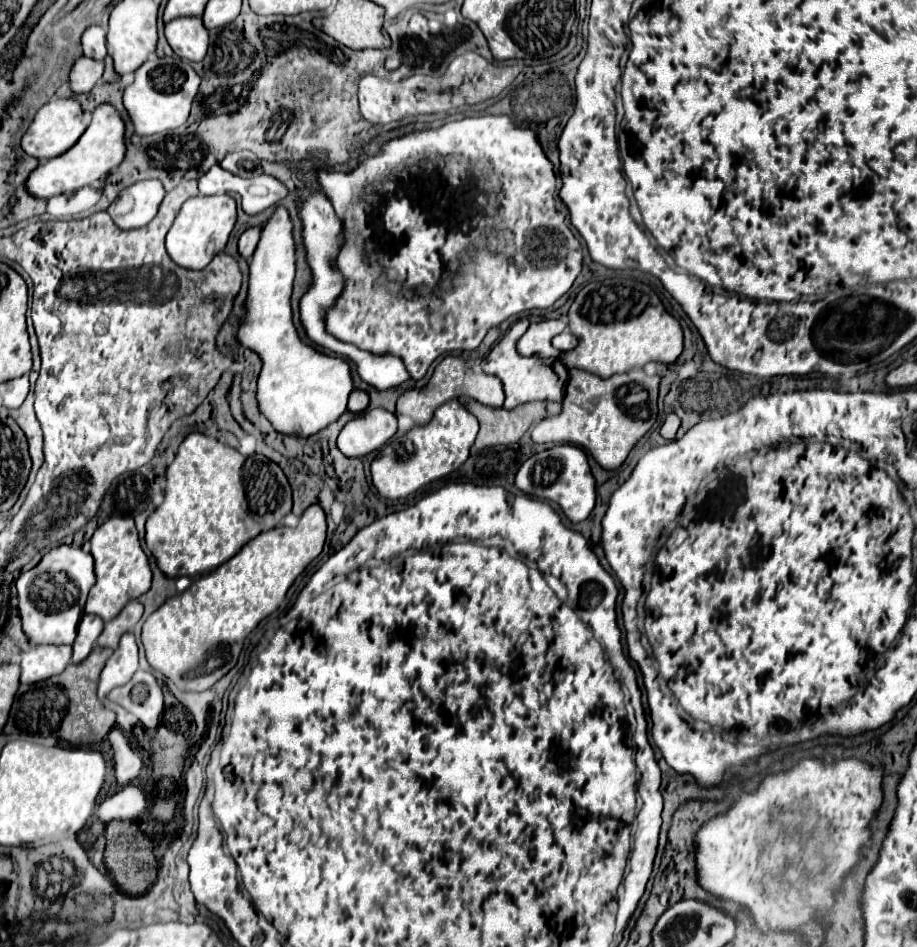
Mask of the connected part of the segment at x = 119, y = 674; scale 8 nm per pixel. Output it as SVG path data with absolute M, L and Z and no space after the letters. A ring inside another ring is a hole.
M127 632L121 638L117 650L107 660L107 664L105 664L103 672L101 672L97 694L109 694L113 688L123 686L125 682L131 680L131 676L135 674L137 668L139 668L139 662L137 662L135 636L133 636L133 632Z

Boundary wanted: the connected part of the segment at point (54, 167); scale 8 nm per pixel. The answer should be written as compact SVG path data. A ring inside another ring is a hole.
M101 104L93 112L93 120L87 126L85 134L81 134L77 144L69 148L67 152L63 152L61 156L41 162L25 180L25 190L29 190L31 196L43 198L43 200L51 196L59 196L59 194L71 196L79 188L105 178L113 168L121 164L123 156L125 156L125 124L113 106Z

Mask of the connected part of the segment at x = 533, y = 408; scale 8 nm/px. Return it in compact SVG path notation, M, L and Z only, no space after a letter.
M469 398L465 400L465 408L481 424L481 430L473 444L475 450L483 450L487 446L497 446L497 444L513 444L527 432L527 428L535 420L543 420L549 416L547 402L529 402L513 410L505 410L505 408L485 406Z

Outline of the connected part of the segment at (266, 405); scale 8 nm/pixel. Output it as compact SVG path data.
M277 208L261 234L257 250L251 258L249 292L245 314L241 318L235 340L253 350L261 358L261 374L257 382L259 412L283 436L309 438L347 410L347 396L353 390L349 364L337 356L327 356L301 342L291 322L291 286L295 278L295 244L291 236L291 220L285 208Z

